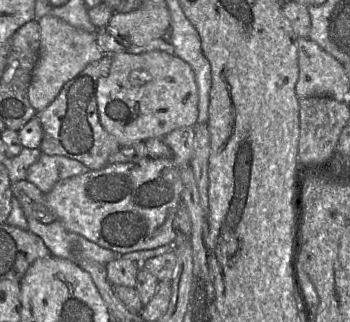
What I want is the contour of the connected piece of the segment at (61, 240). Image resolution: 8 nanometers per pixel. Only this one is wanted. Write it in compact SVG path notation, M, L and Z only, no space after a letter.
M27 217L28 230L42 239L52 256L77 262L78 258L89 258L103 265L113 260L114 251L99 246L83 236L69 232L61 222L43 224Z

